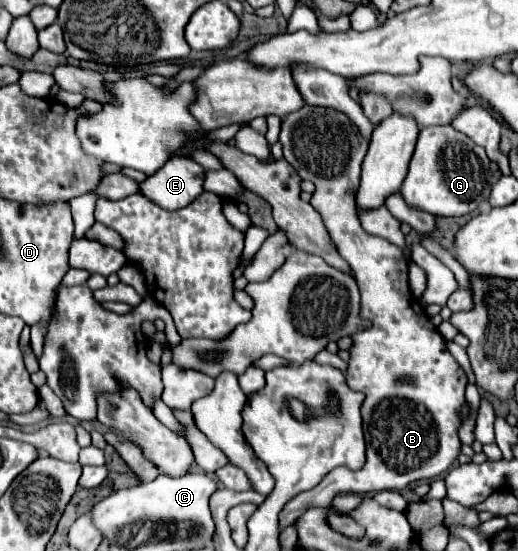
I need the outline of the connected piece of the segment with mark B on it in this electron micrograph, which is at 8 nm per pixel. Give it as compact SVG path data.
M304 105L302 109L286 115L282 119L280 143L284 145L284 159L298 171L302 179L308 179L316 185L312 195L312 207L322 215L330 237L334 239L340 255L350 263L360 293L362 293L362 309L360 317L370 321L368 329L362 329L352 335L350 347L350 361L346 371L348 387L354 391L366 393L366 401L362 405L362 421L364 421L364 437L366 437L366 465L360 471L350 471L346 467L332 469L314 489L298 493L292 497L280 517L280 529L292 525L306 509L310 507L328 507L332 497L338 493L376 493L384 489L404 489L412 481L432 479L430 475L438 477L440 473L448 471L454 459L460 455L462 441L458 437L458 429L462 425L460 407L464 405L464 389L468 385L466 371L456 363L456 359L446 349L446 339L440 331L430 323L428 315L420 307L418 299L410 293L408 287L408 265L402 251L392 245L390 241L370 235L362 229L356 205L354 205L354 189L358 189L360 181L360 167L364 155L368 151L368 141L358 133L356 125L340 111L326 109L326 107L310 107Z

